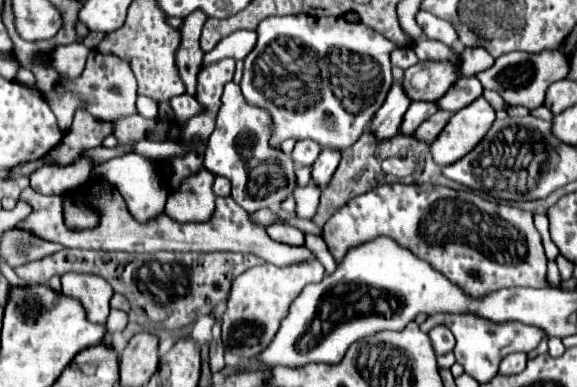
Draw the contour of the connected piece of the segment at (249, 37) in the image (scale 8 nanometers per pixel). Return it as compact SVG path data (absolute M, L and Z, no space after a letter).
M246 30L234 32L230 36L226 36L212 52L208 52L204 56L204 66L210 62L216 62L216 60L222 60L222 58L244 60L254 50L256 40L258 40L256 32L246 32Z

